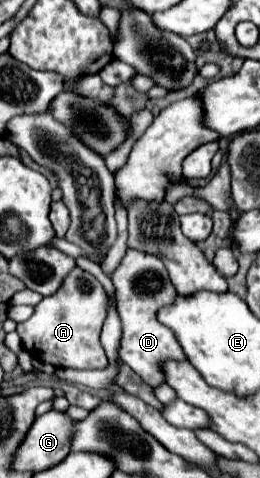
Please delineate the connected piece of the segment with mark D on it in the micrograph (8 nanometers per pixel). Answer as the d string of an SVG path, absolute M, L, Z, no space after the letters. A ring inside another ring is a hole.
M129 247L121 265L111 275L111 281L117 289L117 311L123 323L119 357L147 385L159 387L165 383L165 371L161 371L161 363L185 361L181 347L177 347L177 339L173 339L169 327L157 319L157 311L177 299L177 291L169 279L169 273L165 271L165 263L161 263L157 255L145 255L143 251L133 251Z

